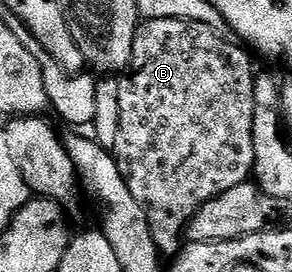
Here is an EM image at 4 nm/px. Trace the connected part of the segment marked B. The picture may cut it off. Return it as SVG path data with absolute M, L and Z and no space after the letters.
M160 18L159 20L142 20L138 26L138 33L132 46L132 58L124 79L119 86L119 128L116 134L116 142L112 147L113 155L118 162L118 168L122 172L124 182L136 198L136 202L144 210L144 214L152 229L154 245L159 253L177 254L184 247L184 233L187 224L212 198L224 194L224 190L232 190L232 186L240 186L251 179L254 170L254 147L252 146L252 118L256 110L256 98L254 97L254 81L256 71L250 61L251 53L241 43L233 39L225 40L223 33L217 28L209 28L206 24L181 20L180 18Z

